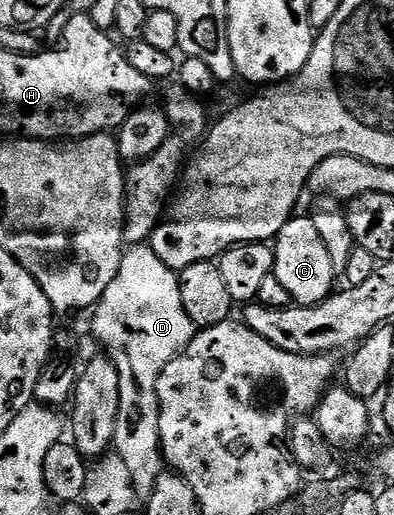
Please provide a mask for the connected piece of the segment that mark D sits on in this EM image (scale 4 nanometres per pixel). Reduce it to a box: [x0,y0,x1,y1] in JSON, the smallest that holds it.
[92,243,198,499]

